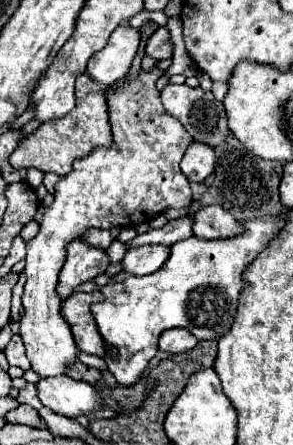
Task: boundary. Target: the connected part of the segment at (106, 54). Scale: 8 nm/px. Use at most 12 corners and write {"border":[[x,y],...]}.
{"border":[[116,27],[86,73],[112,85],[128,73],[138,51],[138,29]]}

